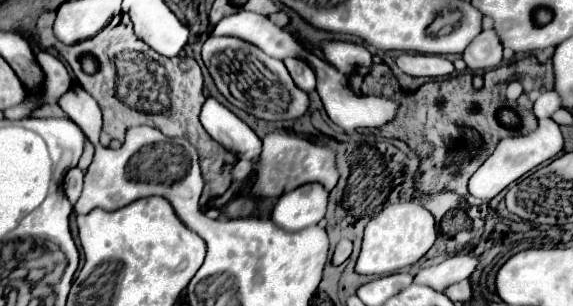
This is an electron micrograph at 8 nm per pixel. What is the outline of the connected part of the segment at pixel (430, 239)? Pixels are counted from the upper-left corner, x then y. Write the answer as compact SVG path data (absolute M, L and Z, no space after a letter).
M398 203L384 207L378 215L370 219L364 229L362 249L356 259L354 271L360 275L388 275L402 267L414 265L436 241L434 217L428 209L418 203Z

